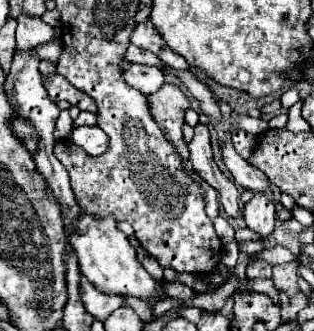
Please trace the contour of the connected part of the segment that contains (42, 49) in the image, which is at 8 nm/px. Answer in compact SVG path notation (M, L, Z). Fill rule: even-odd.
M52 40L52 42L46 42L46 44L40 44L34 48L34 54L38 54L40 60L50 60L50 62L58 62L60 58L60 52L62 52L62 44L60 40Z

